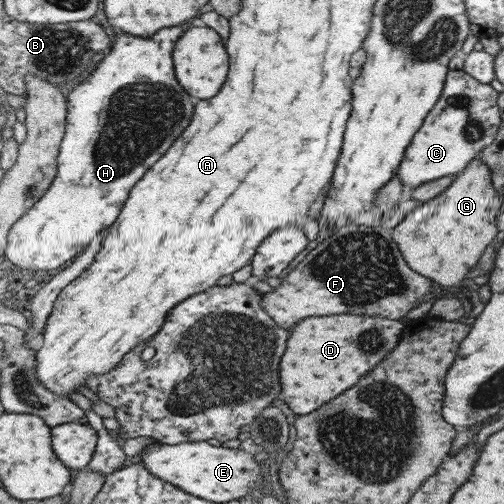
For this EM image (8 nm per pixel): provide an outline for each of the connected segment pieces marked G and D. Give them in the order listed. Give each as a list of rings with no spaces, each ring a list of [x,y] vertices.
[[[473,158],[433,200],[409,212],[393,230],[393,241],[407,266],[421,276],[441,284],[459,286],[465,274],[479,260],[483,248],[497,234],[495,216],[501,208],[499,193],[491,186],[489,170],[481,160]]]
[[[317,316],[291,328],[291,340],[279,362],[281,396],[296,416],[306,415],[351,388],[361,376],[377,367],[395,348],[403,322],[386,317]]]

